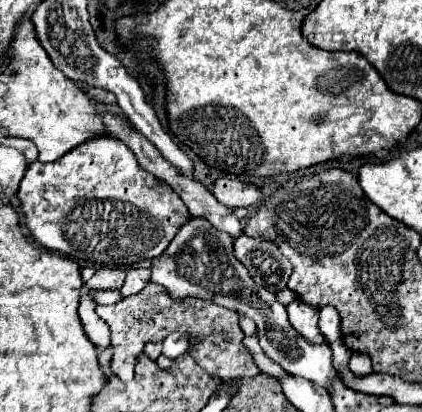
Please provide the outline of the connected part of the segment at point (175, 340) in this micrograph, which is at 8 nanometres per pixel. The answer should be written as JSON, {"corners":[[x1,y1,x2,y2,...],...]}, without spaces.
{"corners":[[172,333,162,341,162,353,164,353,164,357,170,357,170,359,184,355,188,351,188,347,190,347,190,343,188,343,186,333]]}

